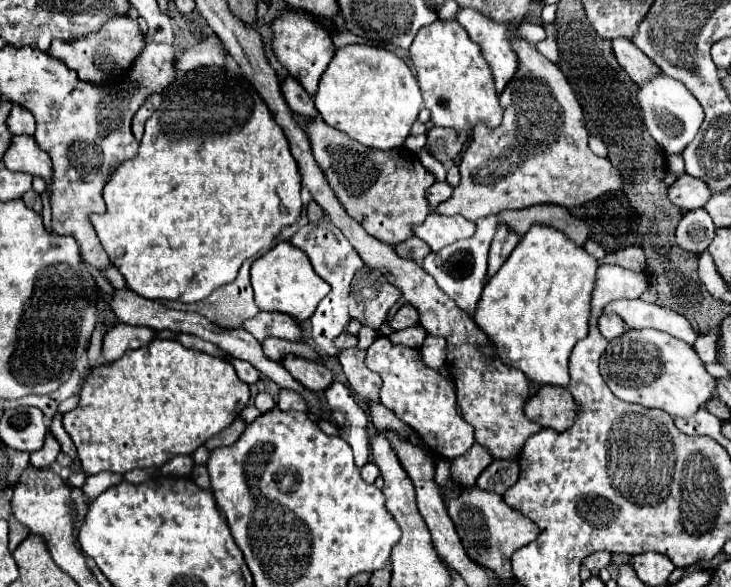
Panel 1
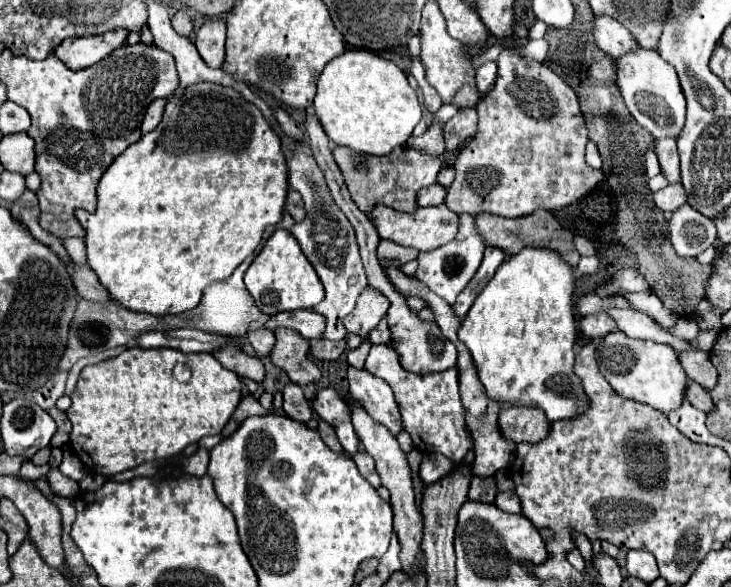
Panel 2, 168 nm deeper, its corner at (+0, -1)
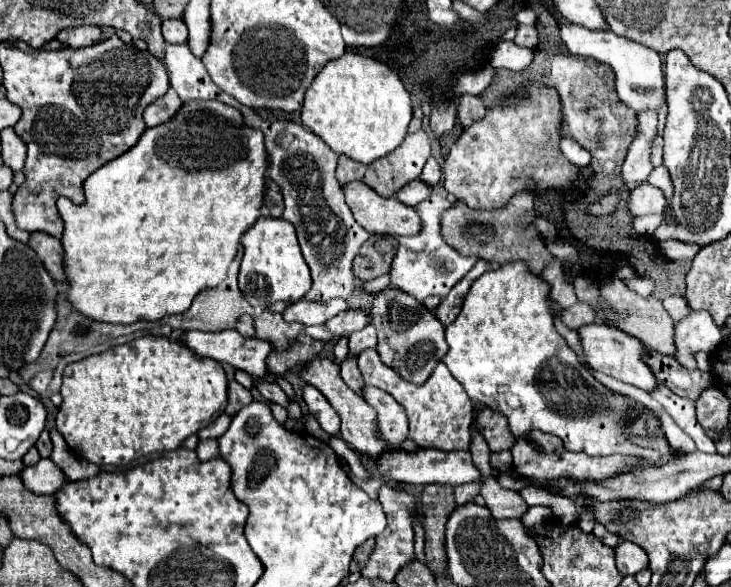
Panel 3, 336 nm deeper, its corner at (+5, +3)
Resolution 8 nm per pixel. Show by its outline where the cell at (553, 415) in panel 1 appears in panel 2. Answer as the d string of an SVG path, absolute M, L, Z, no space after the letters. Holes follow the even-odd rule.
M503 406L499 426L505 438L515 442L541 442L547 438L551 422L543 410L523 406Z

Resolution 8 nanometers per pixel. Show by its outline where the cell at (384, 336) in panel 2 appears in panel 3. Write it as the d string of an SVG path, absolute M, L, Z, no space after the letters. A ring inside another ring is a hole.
M368 324L364 330L352 334L348 338L348 348L350 348L350 356L358 356L362 350L374 348L376 346L376 328L372 324Z

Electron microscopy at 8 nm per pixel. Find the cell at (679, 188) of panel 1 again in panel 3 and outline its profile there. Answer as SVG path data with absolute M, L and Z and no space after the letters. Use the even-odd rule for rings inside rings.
M640 184L630 190L628 194L628 212L632 216L642 216L642 214L662 214L666 206L666 198L662 190L650 186L650 184Z

